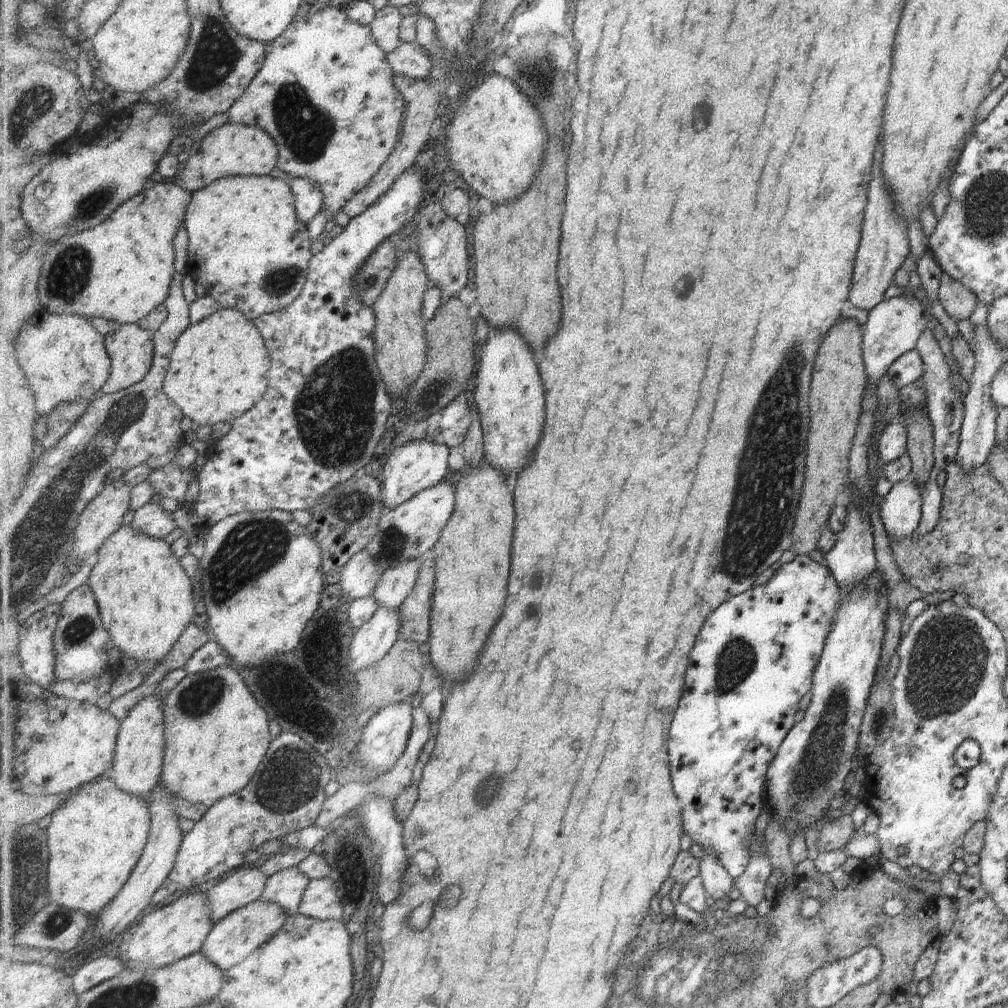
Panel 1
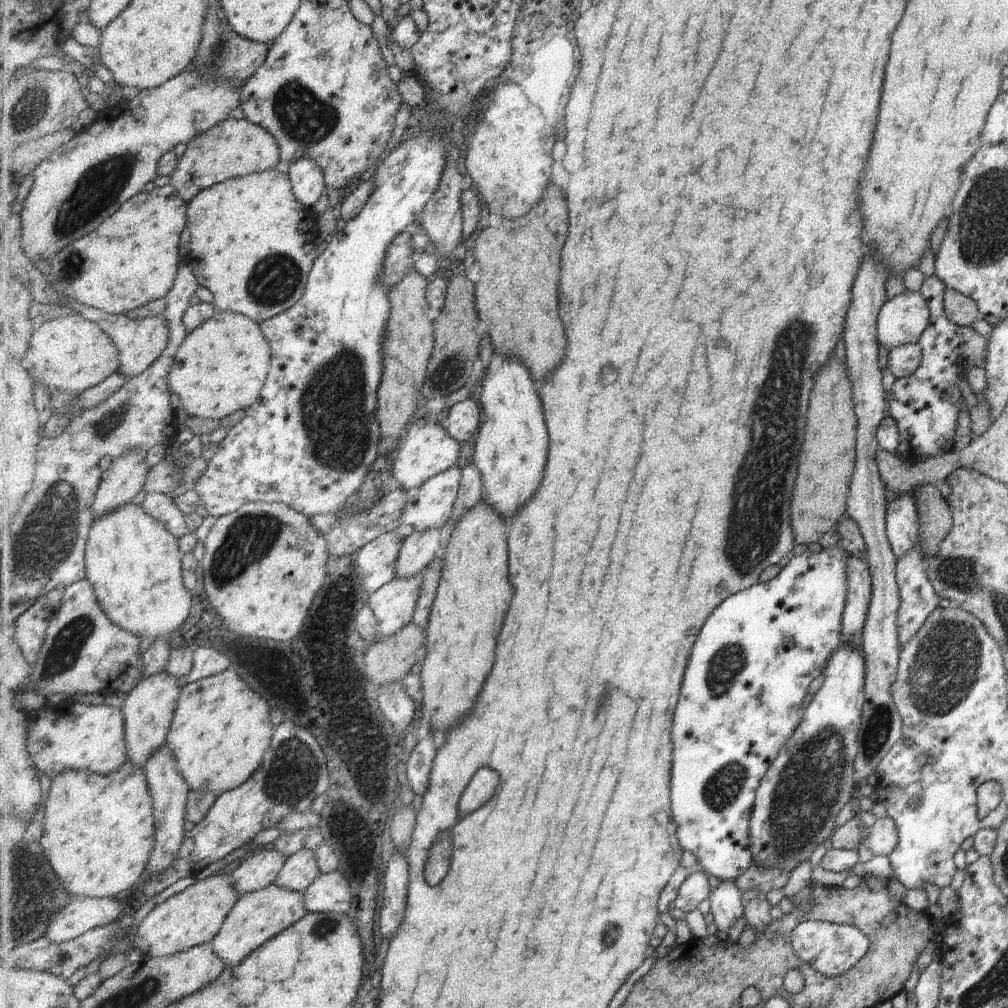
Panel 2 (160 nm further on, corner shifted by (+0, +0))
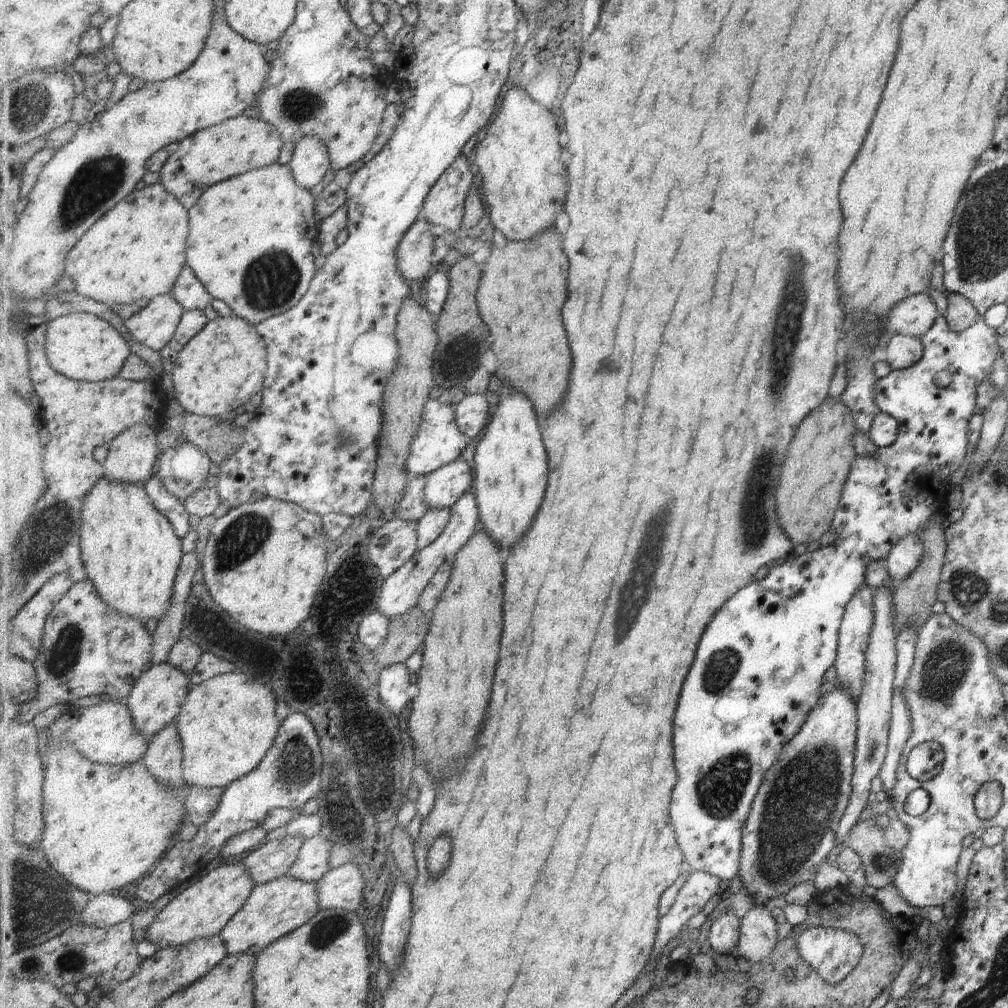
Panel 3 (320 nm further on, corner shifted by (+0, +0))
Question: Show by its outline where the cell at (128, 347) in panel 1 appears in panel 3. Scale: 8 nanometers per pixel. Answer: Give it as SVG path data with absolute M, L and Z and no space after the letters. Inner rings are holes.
M171 294L156 296L141 312L124 321L132 339L152 350L165 350L178 331L185 309Z

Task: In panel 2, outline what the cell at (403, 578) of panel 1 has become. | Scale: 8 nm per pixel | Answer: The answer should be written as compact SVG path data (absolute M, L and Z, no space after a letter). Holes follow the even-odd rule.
M429 527L405 537L396 577L412 577L429 567L444 550L441 534L440 529Z

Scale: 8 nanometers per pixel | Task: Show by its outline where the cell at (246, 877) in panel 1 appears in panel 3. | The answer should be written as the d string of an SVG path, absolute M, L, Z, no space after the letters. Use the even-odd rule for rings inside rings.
M303 837L267 841L243 860L245 868L257 885L283 877L289 874L304 842Z

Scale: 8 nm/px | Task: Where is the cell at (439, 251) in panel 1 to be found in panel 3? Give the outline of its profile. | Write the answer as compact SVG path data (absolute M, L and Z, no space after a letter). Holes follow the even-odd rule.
M458 156L438 183L434 184L421 216L438 226L441 233L462 228L466 198L473 180L469 160L465 156Z

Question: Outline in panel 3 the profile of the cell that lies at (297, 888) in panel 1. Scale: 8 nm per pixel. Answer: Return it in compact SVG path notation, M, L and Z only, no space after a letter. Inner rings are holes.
M317 835L305 840L289 875L310 883L319 882L331 869L330 850L333 844L327 837Z

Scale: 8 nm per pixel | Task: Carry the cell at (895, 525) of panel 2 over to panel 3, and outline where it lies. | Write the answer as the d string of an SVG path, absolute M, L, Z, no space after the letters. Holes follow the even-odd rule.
M907 535L890 548L887 558L881 564L893 581L902 581L915 570L921 555L920 538Z

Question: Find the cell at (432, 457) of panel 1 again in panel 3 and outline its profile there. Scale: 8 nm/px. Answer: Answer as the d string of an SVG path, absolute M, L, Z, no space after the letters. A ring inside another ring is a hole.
M431 398L426 402L423 414L418 435L415 437L410 458L407 459L406 464L412 478L423 475L429 476L432 472L443 468L443 466L461 459L461 454L465 452L468 445L468 439L459 428L454 405Z

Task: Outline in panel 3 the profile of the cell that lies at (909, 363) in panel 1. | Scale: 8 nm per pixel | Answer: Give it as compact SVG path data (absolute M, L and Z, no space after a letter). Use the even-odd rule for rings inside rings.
M893 333L885 350L885 361L891 370L907 368L922 357L921 341L909 335Z

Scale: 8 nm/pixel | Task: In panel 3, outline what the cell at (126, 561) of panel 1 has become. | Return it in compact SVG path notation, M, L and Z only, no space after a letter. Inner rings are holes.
M109 477L99 479L95 488L89 492L83 501L81 532L80 547L82 548L82 559L86 565L88 579L92 580L103 600L107 601L107 604L116 608L120 613L138 618L143 622L146 620L158 621L168 611L168 608L171 608L176 576L184 555L182 540L178 537L178 533L175 532L174 524L171 524L171 521L154 505L150 494L145 488L145 484L122 483L121 481L112 481Z

